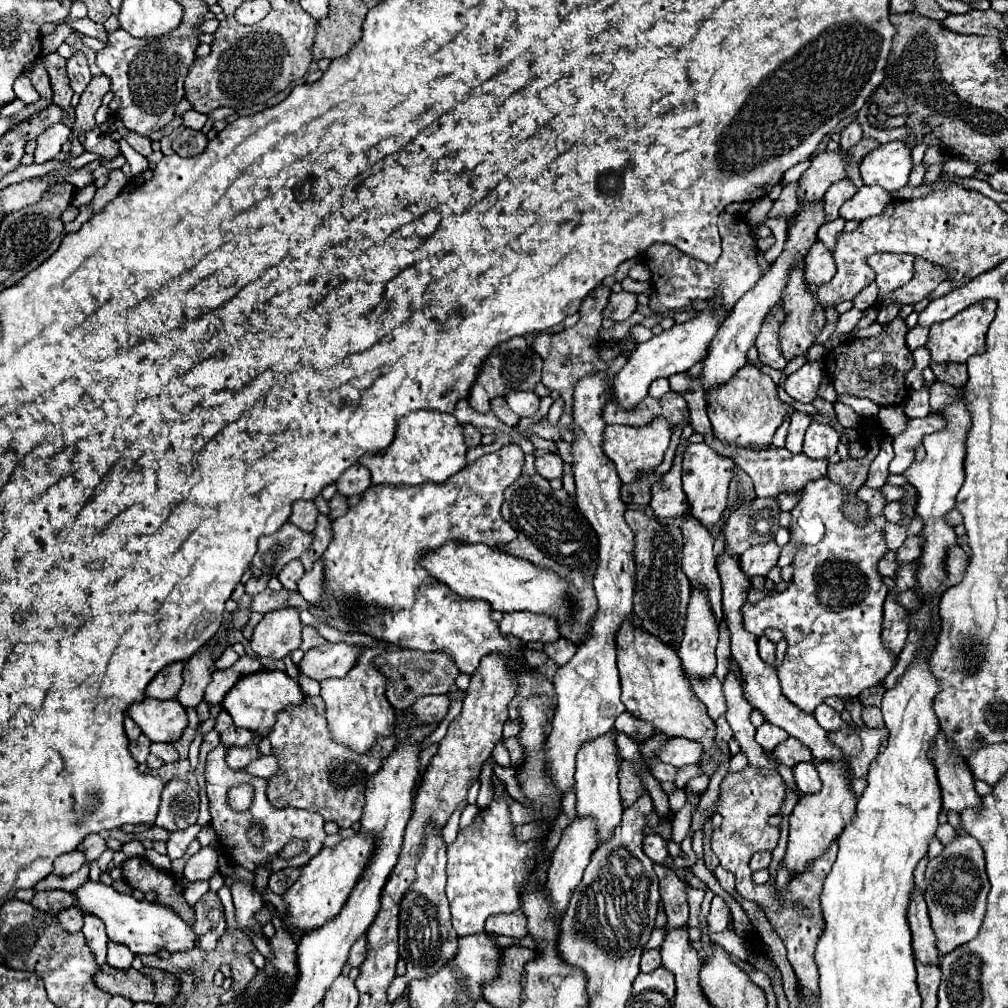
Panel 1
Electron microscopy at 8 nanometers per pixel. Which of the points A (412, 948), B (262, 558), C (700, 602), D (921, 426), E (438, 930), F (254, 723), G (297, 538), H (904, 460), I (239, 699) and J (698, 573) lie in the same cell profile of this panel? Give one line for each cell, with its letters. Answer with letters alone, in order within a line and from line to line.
A E
B G
C
D H
F I
J

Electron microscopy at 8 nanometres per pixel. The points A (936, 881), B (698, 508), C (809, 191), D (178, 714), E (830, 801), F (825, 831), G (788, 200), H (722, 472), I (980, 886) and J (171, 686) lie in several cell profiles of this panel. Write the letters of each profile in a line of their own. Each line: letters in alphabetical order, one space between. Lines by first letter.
A I
B H
C
D
E F
G
J

